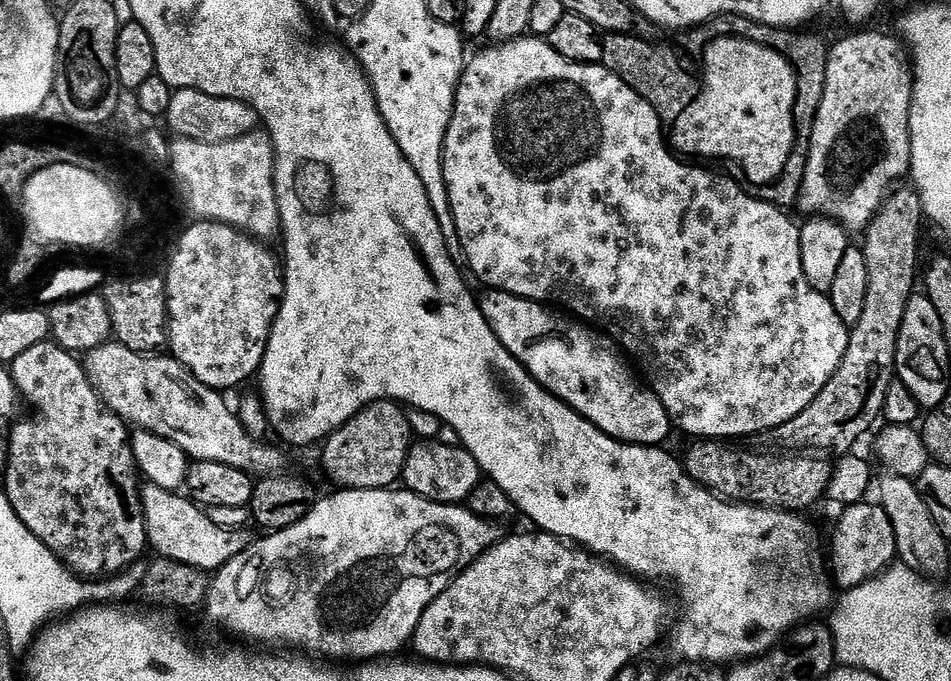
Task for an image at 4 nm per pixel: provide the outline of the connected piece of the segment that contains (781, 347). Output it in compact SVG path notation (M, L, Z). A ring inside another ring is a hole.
M521 38L511 40L506 44L488 46L485 51L475 54L467 61L466 66L492 66L486 62L504 60L516 62L516 58L524 58L526 70L532 68L534 78L562 80L562 82L582 82L590 90L590 118L586 124L586 112L570 118L554 118L548 122L540 122L536 126L528 126L528 194L524 194L524 186L506 172L506 168L492 154L492 134L490 146L482 146L482 138L478 136L478 128L466 128L464 118L464 98L456 100L456 108L452 112L452 121L444 143L444 181L448 187L450 210L454 214L454 226L458 230L458 238L466 250L467 267L481 280L488 284L489 289L498 292L509 292L527 300L547 302L549 305L561 304L569 308L573 317L584 322L597 320L601 329L607 330L614 337L615 343L629 357L637 356L642 367L648 371L650 387L664 404L668 415L672 417L675 427L692 436L699 438L748 438L755 432L764 432L767 428L779 430L783 424L790 422L830 382L830 378L838 370L842 358L848 349L849 325L838 314L831 299L821 289L808 281L802 262L802 242L800 241L801 225L795 224L788 217L789 213L769 200L760 199L759 195L747 192L747 187L739 188L728 176L715 176L704 168L695 168L695 163L685 162L679 155L674 154L666 139L666 128L656 113L656 108L650 106L622 78L615 76L603 63L575 64L572 60L562 58L544 38ZM482 170L492 170L498 182L464 182L476 180Z

